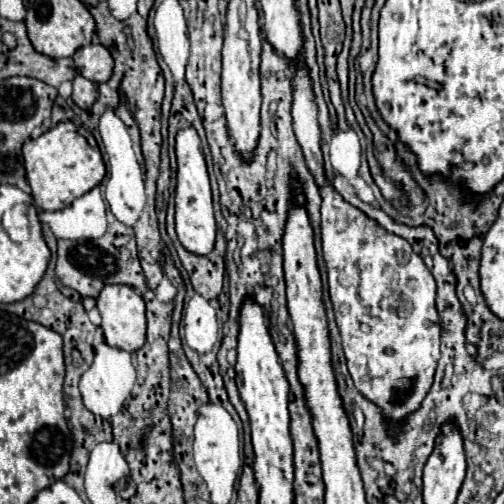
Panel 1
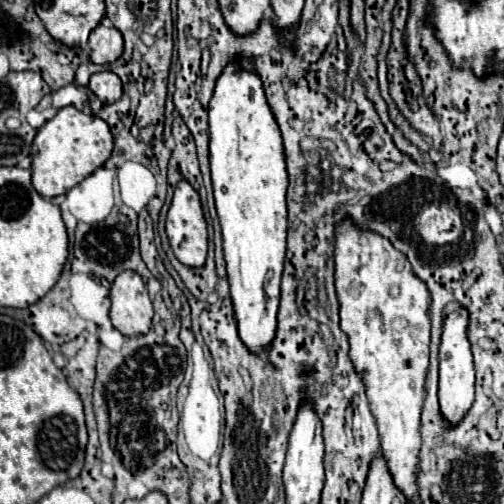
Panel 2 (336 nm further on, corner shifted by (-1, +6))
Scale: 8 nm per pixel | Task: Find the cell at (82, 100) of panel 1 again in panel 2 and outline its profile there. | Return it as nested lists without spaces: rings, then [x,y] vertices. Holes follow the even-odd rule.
[[[97,72],[91,76],[89,88],[99,96],[103,104],[117,102],[123,96],[123,86],[121,80],[115,72]]]

